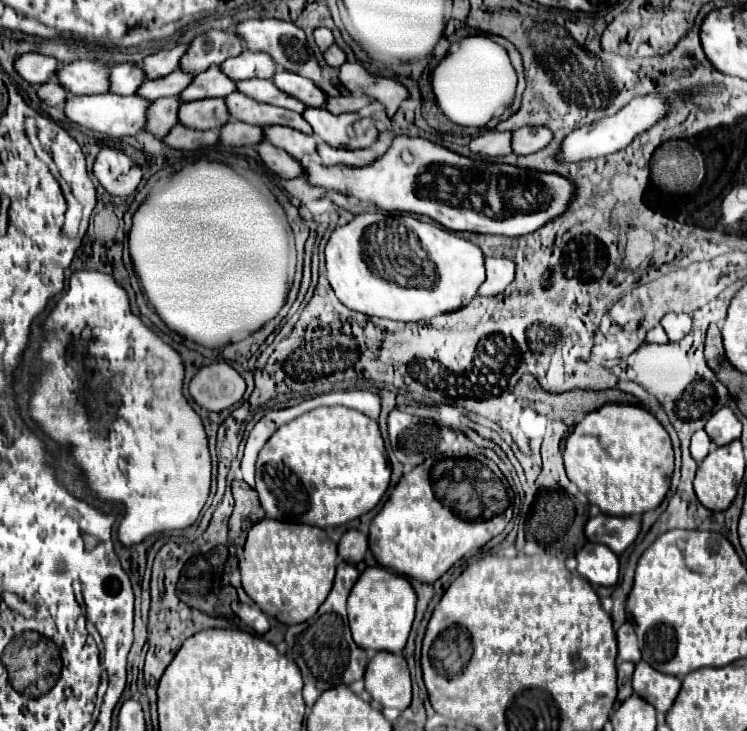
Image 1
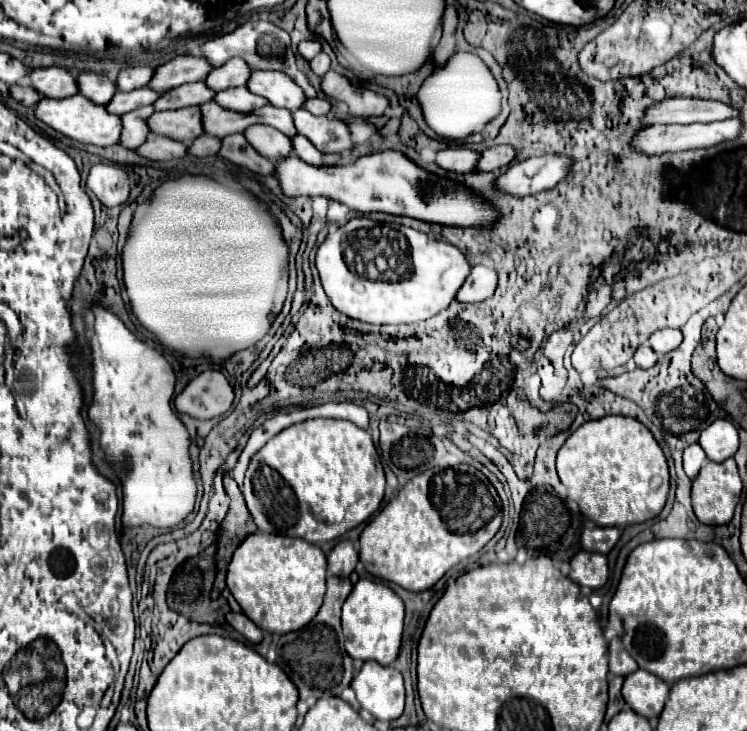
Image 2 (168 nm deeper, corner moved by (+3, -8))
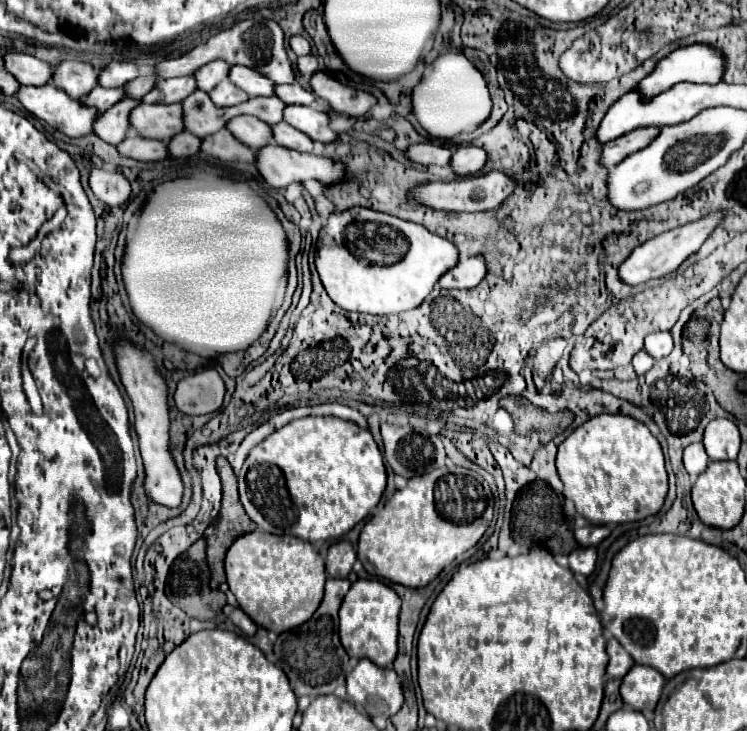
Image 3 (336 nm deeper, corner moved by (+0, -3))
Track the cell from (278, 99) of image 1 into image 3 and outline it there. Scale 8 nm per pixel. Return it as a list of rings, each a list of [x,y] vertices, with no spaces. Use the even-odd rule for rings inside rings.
[[[223,80],[209,92],[209,98],[215,102],[215,106],[235,106],[239,102],[245,102],[249,96],[243,94],[243,90],[239,90],[235,84]]]

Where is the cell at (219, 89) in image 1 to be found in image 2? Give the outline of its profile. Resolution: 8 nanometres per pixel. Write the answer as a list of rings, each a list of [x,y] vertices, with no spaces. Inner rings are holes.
[[[196,81],[196,83],[188,83],[188,85],[180,85],[178,89],[170,89],[168,93],[164,93],[156,103],[154,109],[156,111],[168,111],[168,109],[180,109],[180,107],[170,107],[170,105],[202,105],[214,99],[214,91],[204,83],[204,81]]]

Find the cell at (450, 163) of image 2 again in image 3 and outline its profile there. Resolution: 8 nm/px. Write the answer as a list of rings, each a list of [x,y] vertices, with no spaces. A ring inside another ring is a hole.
[[[421,142],[421,144],[413,144],[405,150],[405,156],[415,162],[415,164],[421,164],[421,166],[429,166],[429,164],[435,164],[435,166],[449,166],[449,160],[451,160],[451,150],[449,148],[443,148],[441,144],[433,144],[433,142]]]

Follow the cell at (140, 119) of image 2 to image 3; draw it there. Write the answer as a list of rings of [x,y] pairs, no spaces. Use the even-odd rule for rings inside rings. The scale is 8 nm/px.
[[[123,98],[117,104],[113,104],[109,110],[99,114],[93,122],[93,134],[105,140],[107,144],[117,144],[119,140],[125,138],[129,124],[127,124],[127,114],[139,104],[139,100]]]

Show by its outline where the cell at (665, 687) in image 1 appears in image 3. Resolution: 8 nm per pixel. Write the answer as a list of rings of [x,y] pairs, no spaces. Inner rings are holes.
[[[635,664],[621,680],[621,698],[633,710],[653,712],[663,692],[665,678],[647,666]]]

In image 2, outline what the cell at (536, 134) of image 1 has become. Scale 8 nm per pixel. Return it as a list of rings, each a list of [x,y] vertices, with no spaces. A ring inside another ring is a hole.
[[[494,145],[482,151],[482,159],[476,165],[480,171],[496,171],[508,167],[516,159],[516,149],[510,145]]]

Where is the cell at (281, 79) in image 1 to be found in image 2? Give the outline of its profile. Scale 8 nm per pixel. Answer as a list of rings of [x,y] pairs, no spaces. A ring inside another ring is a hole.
[[[254,71],[248,89],[254,95],[268,99],[274,107],[284,107],[288,111],[302,109],[306,103],[304,91],[280,71]]]

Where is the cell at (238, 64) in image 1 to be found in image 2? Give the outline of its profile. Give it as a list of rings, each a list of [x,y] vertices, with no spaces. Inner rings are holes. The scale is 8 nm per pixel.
[[[230,59],[222,67],[212,69],[210,75],[206,77],[206,83],[214,91],[224,91],[224,89],[230,89],[230,87],[246,85],[248,79],[250,79],[250,73],[252,71],[250,71],[248,63],[244,63],[244,59]]]

